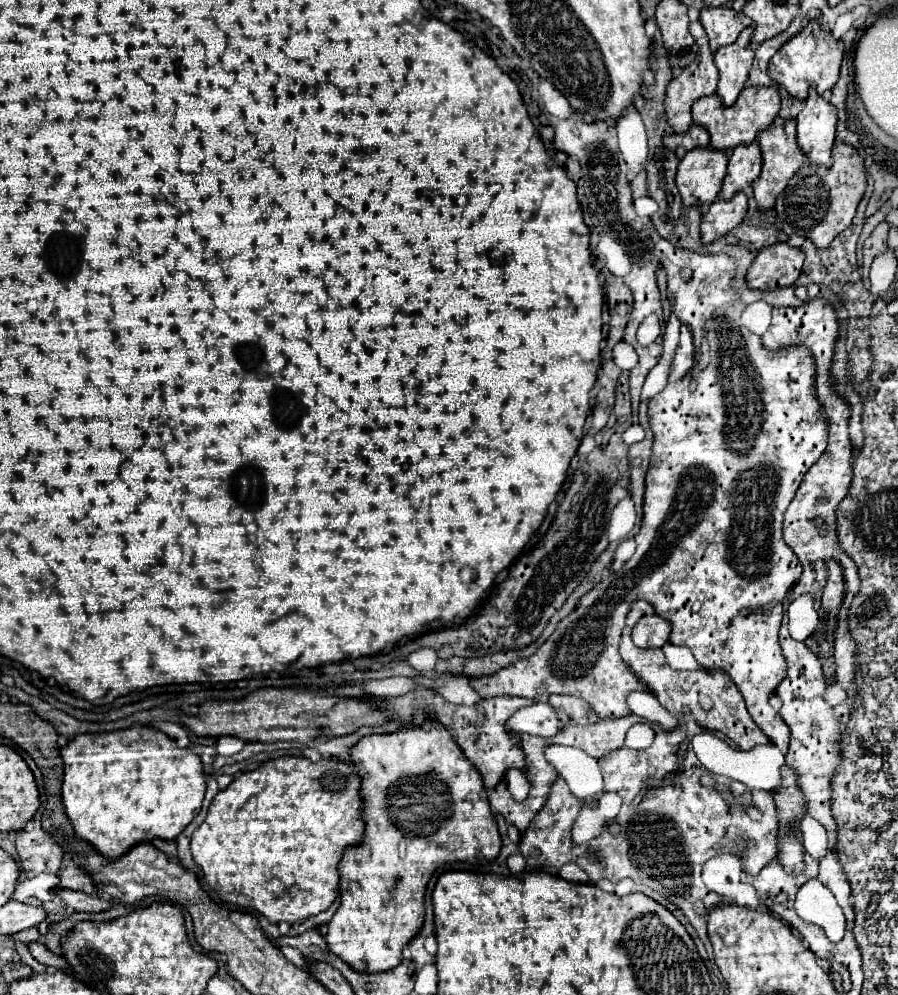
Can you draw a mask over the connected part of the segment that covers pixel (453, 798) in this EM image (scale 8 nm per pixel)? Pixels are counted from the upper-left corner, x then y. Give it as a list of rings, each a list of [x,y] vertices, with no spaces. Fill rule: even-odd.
[[[429,716],[421,724],[407,724],[391,734],[363,736],[349,750],[349,756],[361,780],[361,818],[365,822],[365,834],[363,842],[347,848],[339,862],[341,904],[329,922],[325,940],[329,950],[341,956],[351,968],[359,972],[385,972],[401,962],[403,948],[423,926],[423,896],[431,874],[445,862],[463,860],[487,864],[495,860],[501,850],[501,836],[487,804],[487,788],[483,786],[479,770],[475,770],[439,720]],[[403,780],[409,780],[411,786],[399,786]]]

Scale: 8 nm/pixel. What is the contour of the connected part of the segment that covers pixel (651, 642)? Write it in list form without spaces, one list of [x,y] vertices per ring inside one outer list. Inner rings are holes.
[[[653,614],[639,618],[631,632],[631,638],[639,648],[661,648],[669,640],[669,632],[671,624],[665,618]]]

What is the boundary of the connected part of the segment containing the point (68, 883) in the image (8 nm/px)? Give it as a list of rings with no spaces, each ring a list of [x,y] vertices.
[[[65,858],[61,862],[61,868],[59,868],[59,878],[61,878],[61,888],[69,888],[69,890],[81,890],[89,896],[95,894],[95,884],[93,880],[87,876],[87,872],[83,872],[73,860]]]

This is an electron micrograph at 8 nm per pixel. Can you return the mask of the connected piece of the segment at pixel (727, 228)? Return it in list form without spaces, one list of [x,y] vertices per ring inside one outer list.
[[[737,192],[729,202],[713,202],[701,220],[701,242],[711,244],[735,228],[747,212],[747,196]]]

